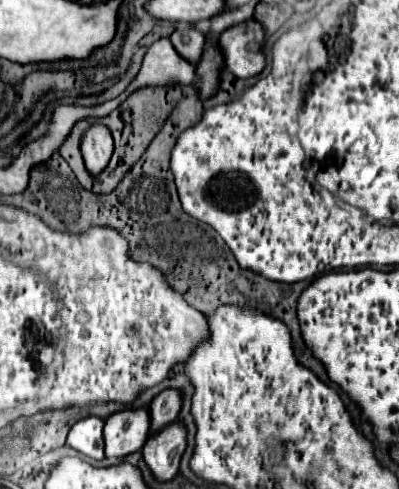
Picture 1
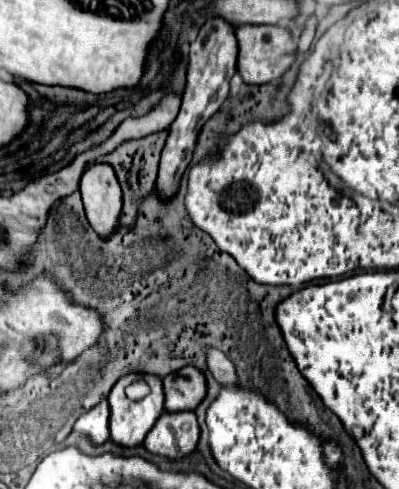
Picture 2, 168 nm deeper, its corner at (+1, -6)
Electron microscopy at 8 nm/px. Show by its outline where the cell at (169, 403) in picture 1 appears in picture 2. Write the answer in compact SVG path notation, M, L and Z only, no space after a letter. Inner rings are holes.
M183 367L181 371L163 379L165 411L193 411L207 395L207 379L197 367ZM185 369L191 369L185 371Z

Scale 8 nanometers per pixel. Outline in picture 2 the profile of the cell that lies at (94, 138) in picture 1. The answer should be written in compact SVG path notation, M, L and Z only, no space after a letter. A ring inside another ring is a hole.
M105 163L91 165L81 177L81 197L87 221L97 229L97 235L109 239L109 235L119 227L123 207L121 185L113 167Z

